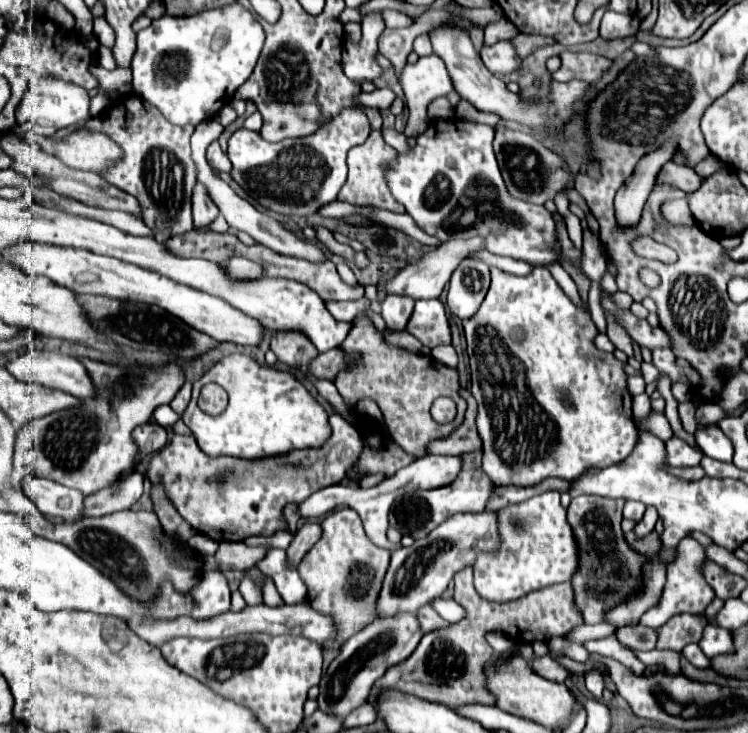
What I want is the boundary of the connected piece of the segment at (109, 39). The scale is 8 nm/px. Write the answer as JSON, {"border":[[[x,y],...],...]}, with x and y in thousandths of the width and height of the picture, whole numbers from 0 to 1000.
{"border":[[[128,22],[126,25],[126,49],[131,52],[131,57],[142,65],[150,65],[152,63],[152,55],[155,55],[155,46],[150,41],[150,35],[144,35],[142,25],[139,22]]]}

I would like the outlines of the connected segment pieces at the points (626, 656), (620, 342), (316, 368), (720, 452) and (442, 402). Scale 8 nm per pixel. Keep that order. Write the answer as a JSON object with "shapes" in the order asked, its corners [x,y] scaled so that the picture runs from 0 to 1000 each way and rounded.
{"shapes":[[[[813,868],[807,873],[794,873],[794,876],[783,876],[781,884],[789,889],[789,892],[802,892],[802,895],[813,895],[813,898],[821,898],[826,903],[832,903],[837,911],[842,911],[848,920],[861,920],[864,917],[864,906],[858,906],[848,889],[837,881],[832,881],[826,876],[824,868]]],[[[810,431],[810,437],[813,437],[813,461],[818,464],[818,469],[826,475],[826,477],[832,477],[840,488],[848,488],[848,475],[845,475],[845,464],[840,461],[840,456],[834,453],[834,447],[829,447],[829,445],[824,445],[824,439],[821,437],[816,437],[813,431]]],[[[447,475],[441,480],[433,480],[433,483],[425,483],[420,488],[420,494],[414,497],[414,505],[420,513],[425,516],[439,516],[439,518],[447,518],[449,508],[460,502],[460,480],[455,475]]],[[[947,578],[947,581],[936,581],[928,592],[930,606],[936,608],[936,614],[963,630],[979,630],[979,603],[976,598],[957,581],[957,578]]],[[[586,543],[580,551],[578,551],[578,570],[588,578],[594,576],[602,576],[610,565],[610,554],[602,543]]]]}

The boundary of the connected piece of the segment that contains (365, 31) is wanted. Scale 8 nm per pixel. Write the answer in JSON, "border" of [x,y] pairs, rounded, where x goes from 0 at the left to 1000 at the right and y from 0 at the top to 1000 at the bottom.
{"border":[[[497,16],[484,27],[484,52],[479,57],[471,57],[468,52],[463,52],[463,60],[457,68],[457,87],[460,87],[460,101],[468,109],[497,112],[511,104],[511,93],[503,82],[505,52],[511,44],[513,44],[513,30]]]}

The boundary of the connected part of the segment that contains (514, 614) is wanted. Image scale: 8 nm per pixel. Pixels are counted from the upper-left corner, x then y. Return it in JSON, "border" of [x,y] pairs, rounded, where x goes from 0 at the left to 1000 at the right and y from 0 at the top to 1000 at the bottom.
{"border":[[[631,775],[615,778],[607,789],[607,797],[607,819],[623,829],[623,843],[602,857],[567,865],[556,887],[537,906],[524,909],[503,930],[503,936],[497,936],[497,947],[489,958],[505,960],[513,941],[532,941],[572,958],[602,963],[604,969],[626,960],[663,963],[663,950],[650,939],[647,922],[647,909],[655,900],[655,879],[650,876],[650,865],[655,859],[671,862],[684,873],[695,873],[695,879],[711,879],[717,873],[733,876],[735,870],[757,868],[767,854],[778,851],[775,838],[767,829],[762,794],[733,799],[682,821],[655,821],[644,816],[634,805]]]}

